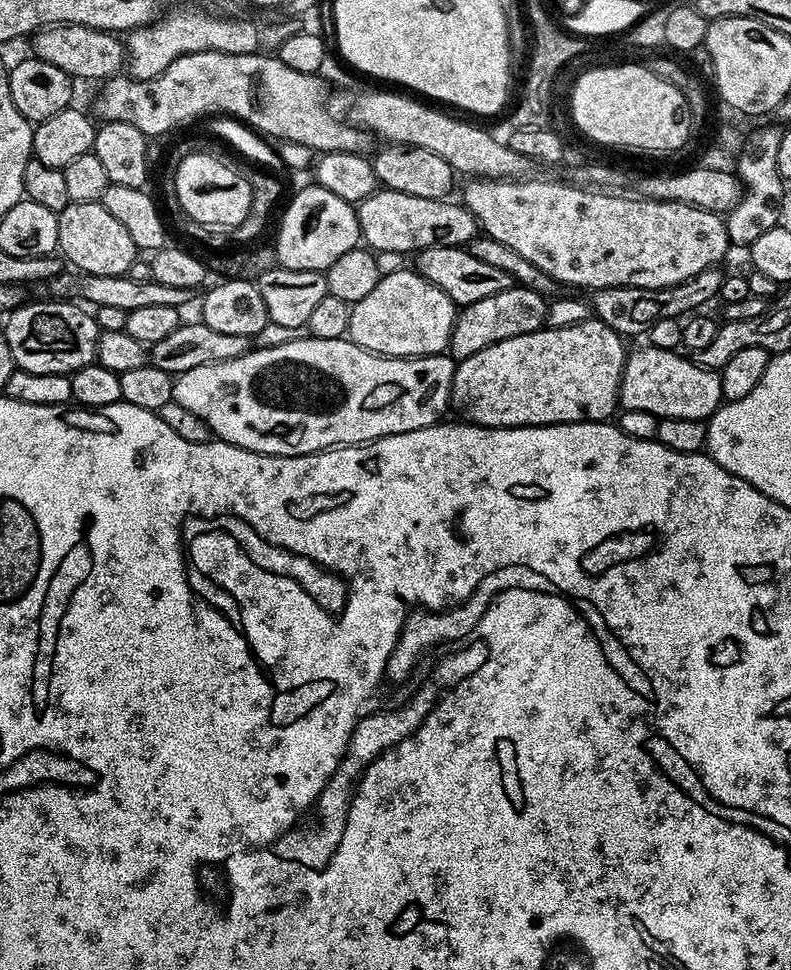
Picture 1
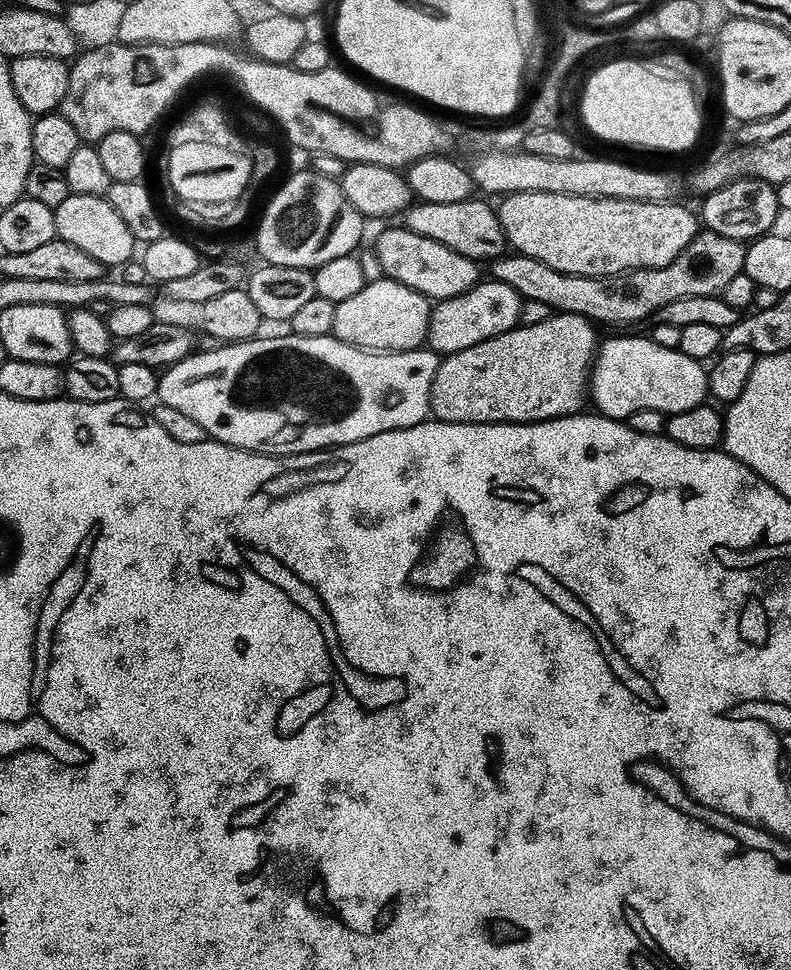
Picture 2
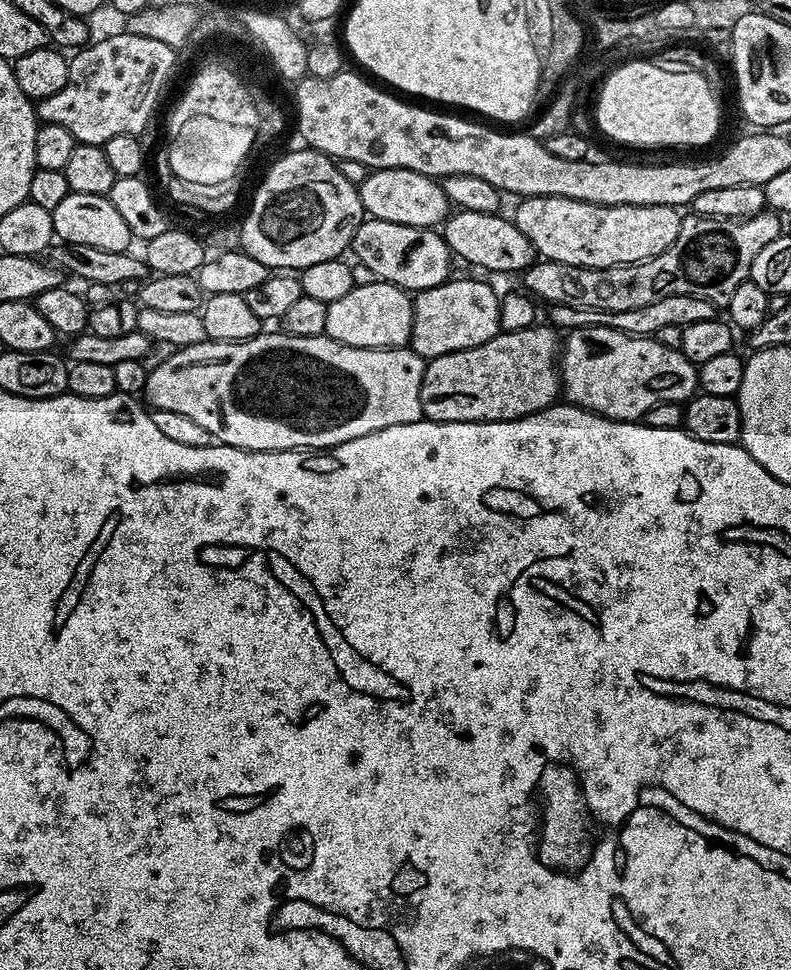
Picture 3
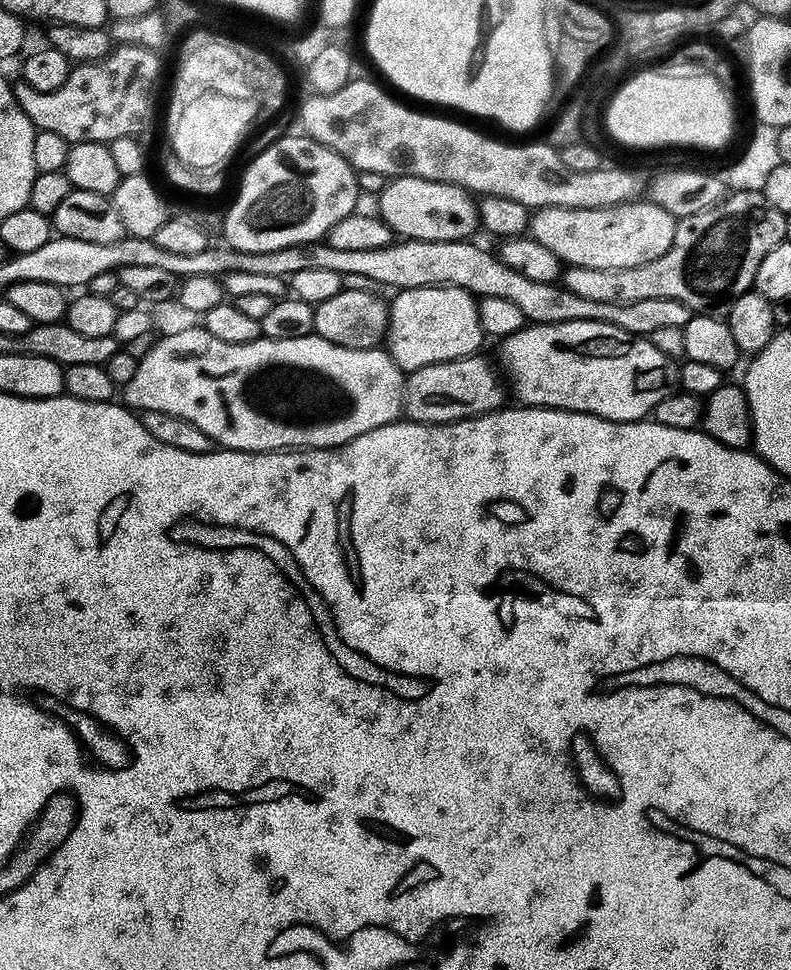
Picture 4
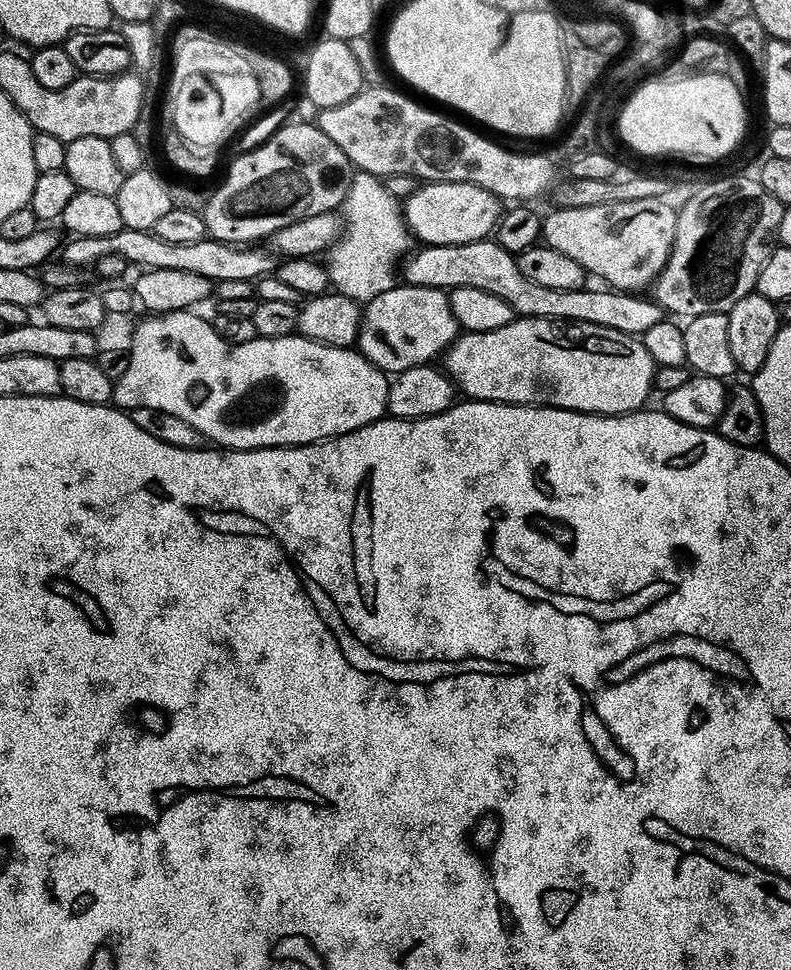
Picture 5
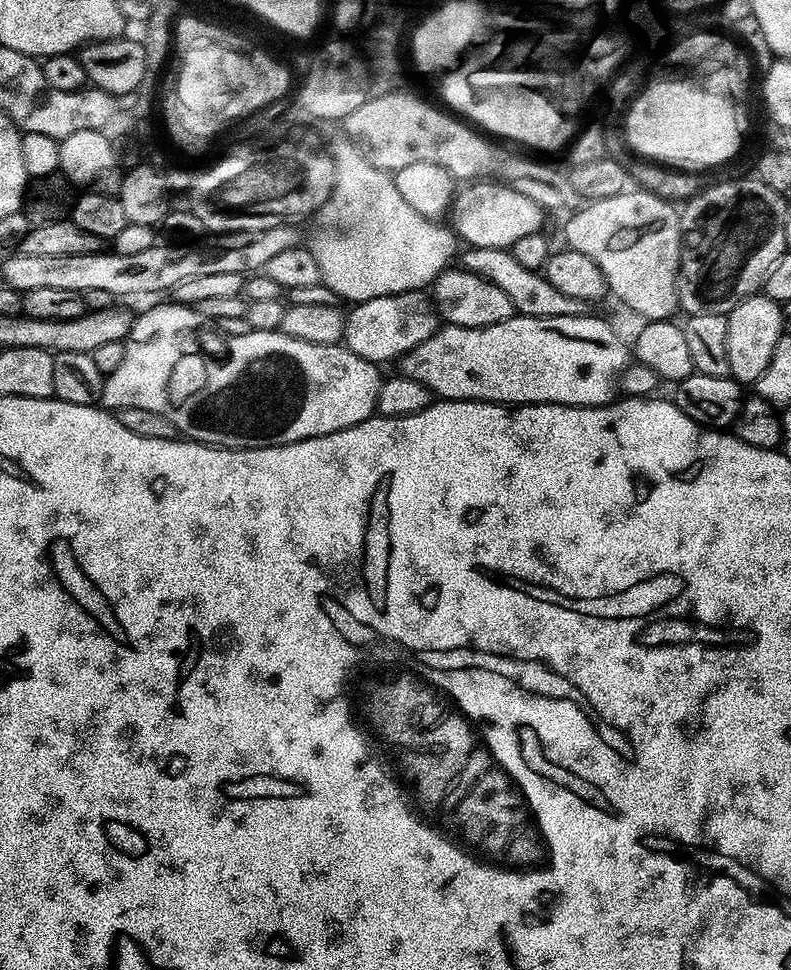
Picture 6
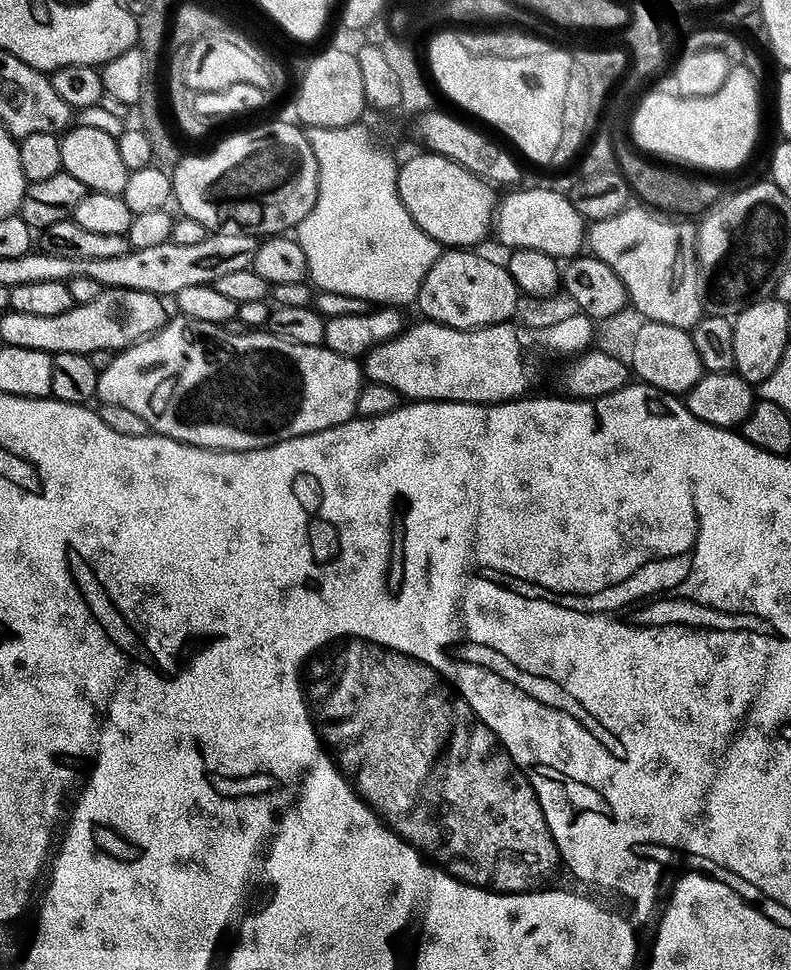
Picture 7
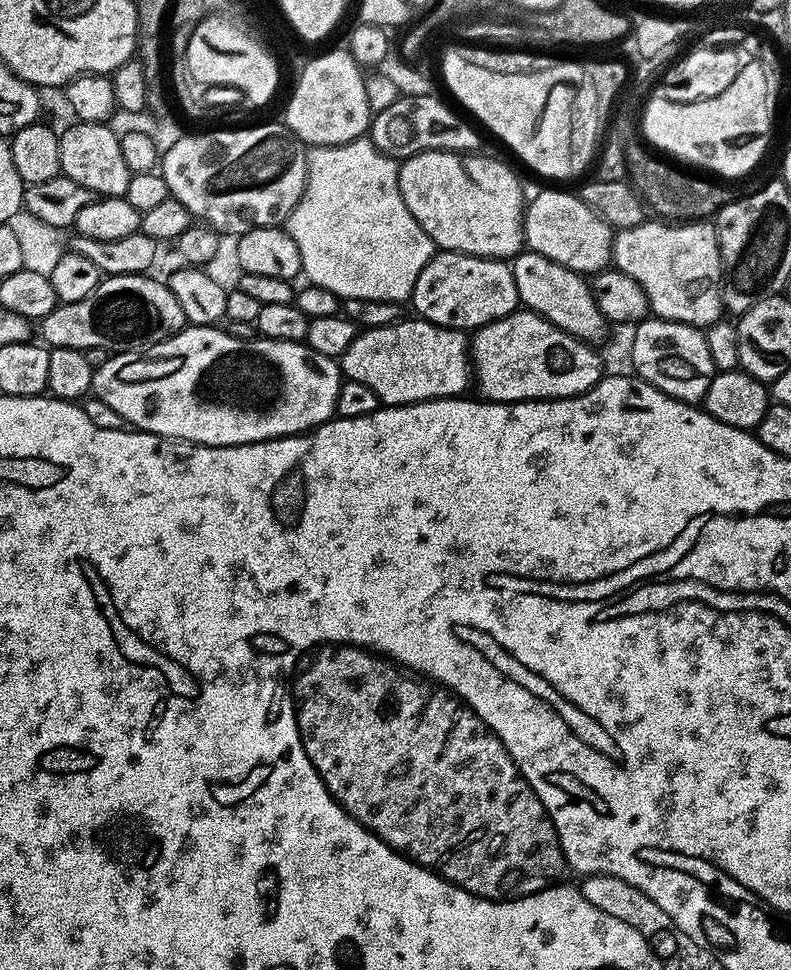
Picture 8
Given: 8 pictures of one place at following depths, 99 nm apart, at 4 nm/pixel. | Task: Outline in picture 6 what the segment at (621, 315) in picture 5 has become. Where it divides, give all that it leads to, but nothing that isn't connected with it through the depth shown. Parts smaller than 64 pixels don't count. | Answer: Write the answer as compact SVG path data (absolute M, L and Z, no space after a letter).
M468 246L463 249L458 264L468 272L486 278L486 282L494 282L494 286L498 286L498 290L502 290L506 298L510 298L513 309L521 316L554 318L555 316L582 315L586 312L585 301L578 298L566 298L566 294L554 290L554 286L550 286L548 279L539 271L521 266L518 258L514 258L514 254L509 249Z

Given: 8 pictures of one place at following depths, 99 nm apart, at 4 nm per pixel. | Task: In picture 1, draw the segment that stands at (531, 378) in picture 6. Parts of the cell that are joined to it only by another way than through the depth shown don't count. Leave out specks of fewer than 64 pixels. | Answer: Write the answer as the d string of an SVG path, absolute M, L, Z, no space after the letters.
M643 346L636 353L629 355L624 362L624 373L620 379L619 407L623 410L646 410L661 418L690 418L707 421L708 417L722 403L722 386L720 377L713 369L703 368L687 355L679 356L679 351Z

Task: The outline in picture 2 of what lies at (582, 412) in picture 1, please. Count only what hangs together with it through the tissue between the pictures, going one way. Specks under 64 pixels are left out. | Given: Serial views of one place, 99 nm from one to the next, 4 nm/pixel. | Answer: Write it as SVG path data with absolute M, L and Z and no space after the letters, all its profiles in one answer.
M556 312L536 325L521 323L506 334L498 334L498 338L486 338L478 346L447 353L434 374L431 415L451 424L534 424L537 420L577 415L584 400L586 404L586 385L598 351L595 330L593 321L585 316Z

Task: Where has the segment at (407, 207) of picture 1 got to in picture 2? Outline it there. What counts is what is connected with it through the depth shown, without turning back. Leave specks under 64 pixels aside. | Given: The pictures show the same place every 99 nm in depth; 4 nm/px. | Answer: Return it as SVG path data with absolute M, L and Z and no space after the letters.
M479 198L462 202L413 203L412 207L403 213L402 224L414 234L434 238L434 242L442 242L442 246L450 246L450 250L458 250L458 254L477 262L497 260L499 256L505 255L509 247L497 209L493 205L491 208L486 201Z

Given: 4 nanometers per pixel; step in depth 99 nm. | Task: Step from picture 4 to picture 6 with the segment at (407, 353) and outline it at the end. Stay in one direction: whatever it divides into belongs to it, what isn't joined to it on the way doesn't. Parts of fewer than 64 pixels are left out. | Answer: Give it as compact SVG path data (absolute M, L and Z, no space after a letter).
M424 290L370 298L353 303L349 308L352 309L347 309L344 318L343 345L377 366L392 358L402 359L438 329L436 306L431 295Z

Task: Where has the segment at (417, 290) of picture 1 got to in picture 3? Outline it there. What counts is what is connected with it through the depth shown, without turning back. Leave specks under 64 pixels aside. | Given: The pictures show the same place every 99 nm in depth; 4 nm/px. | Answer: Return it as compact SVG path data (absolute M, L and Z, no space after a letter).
M383 282L357 283L338 302L328 305L324 335L351 348L402 348L412 336L413 297Z

